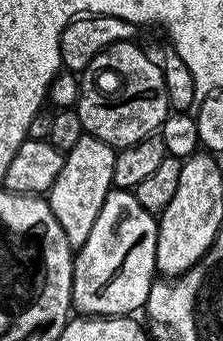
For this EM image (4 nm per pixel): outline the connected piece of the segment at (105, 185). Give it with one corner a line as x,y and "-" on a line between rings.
85,135
77,147
73,147
64,156
61,175
57,175
57,183
53,183
49,194
49,204
72,250
78,251
85,239
89,239
89,231
93,231
93,223
97,223
97,215
113,188
111,180
115,155
116,150
110,145

